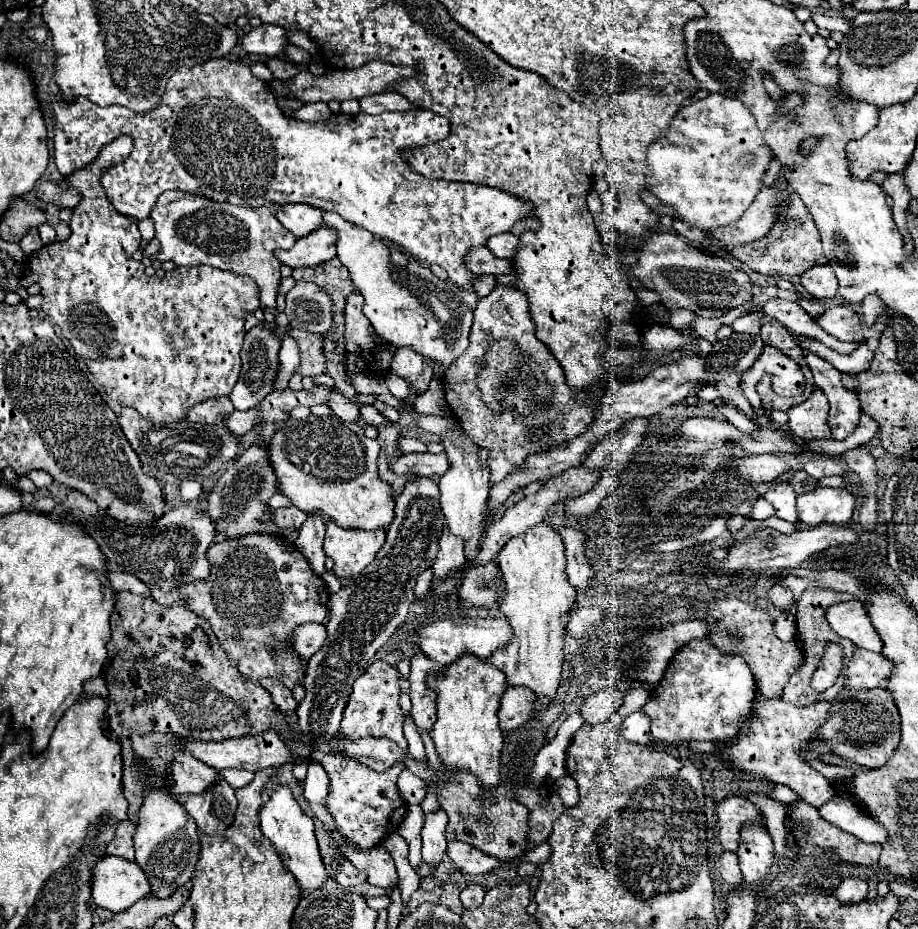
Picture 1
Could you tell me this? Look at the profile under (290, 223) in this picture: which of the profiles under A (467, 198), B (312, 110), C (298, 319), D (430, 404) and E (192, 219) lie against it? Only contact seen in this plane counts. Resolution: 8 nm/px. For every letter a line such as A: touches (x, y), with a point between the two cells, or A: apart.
A: touches (304, 204)
B: apart
C: apart
D: apart
E: touches (285, 228)

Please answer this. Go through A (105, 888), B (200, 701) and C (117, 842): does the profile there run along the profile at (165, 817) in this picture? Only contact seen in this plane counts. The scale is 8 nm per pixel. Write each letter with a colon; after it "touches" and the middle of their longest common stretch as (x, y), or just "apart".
A: touches (145, 876)
B: touches (158, 732)
C: touches (133, 844)

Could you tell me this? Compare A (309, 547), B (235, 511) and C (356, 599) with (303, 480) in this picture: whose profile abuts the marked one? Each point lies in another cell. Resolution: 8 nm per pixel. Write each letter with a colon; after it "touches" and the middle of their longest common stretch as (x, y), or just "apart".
A: touches (318, 513)
B: touches (271, 466)
C: touches (393, 514)

